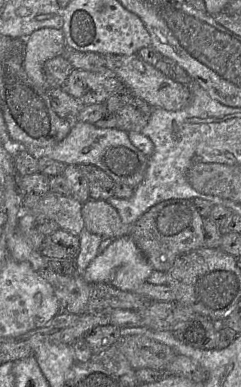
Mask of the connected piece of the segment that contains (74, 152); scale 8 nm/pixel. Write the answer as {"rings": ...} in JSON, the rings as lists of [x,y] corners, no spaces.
{"rings":[[[73,121],[69,134],[55,146],[16,148],[16,151],[18,149],[25,149],[36,159],[49,157],[65,165],[94,165],[104,171],[115,183],[126,184],[133,189],[143,180],[148,162],[148,158],[130,142],[125,131],[118,128],[98,128],[94,124],[80,121]]]}

